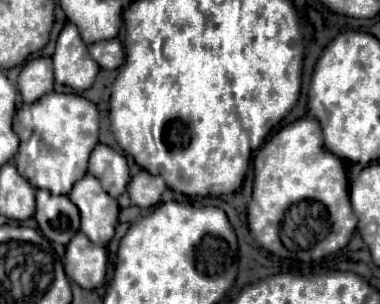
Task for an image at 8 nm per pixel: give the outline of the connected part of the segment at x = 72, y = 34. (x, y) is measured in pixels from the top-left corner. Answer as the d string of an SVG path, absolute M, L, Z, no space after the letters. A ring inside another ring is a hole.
M65 24L57 38L57 48L53 54L55 82L69 86L73 90L87 90L93 86L99 72L99 64L89 56L75 24Z

